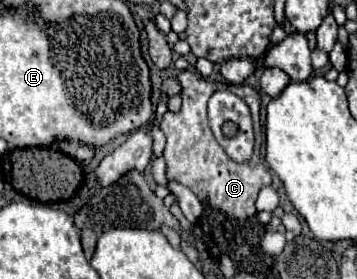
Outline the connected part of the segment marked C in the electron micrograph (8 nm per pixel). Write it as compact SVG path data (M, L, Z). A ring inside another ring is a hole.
M183 70L177 76L177 82L181 84L183 104L181 104L179 112L165 112L165 116L159 124L167 136L167 146L163 150L163 158L167 162L167 178L191 188L193 194L201 202L209 202L213 208L225 212L229 218L247 220L247 218L255 216L257 214L255 198L263 186L271 184L271 174L265 168L265 164L261 162L261 154L259 154L259 146L263 143L264 136L262 126L259 125L261 98L259 98L257 90L249 84L229 84L229 82L221 82L221 80L217 80L217 82L205 80L197 72L191 72L191 70ZM215 90L229 90L229 92L241 96L247 102L247 106L251 108L257 140L255 140L255 152L249 162L233 162L231 158L227 158L227 154L219 146L215 146L215 138L207 124L207 100L211 98L211 94Z

